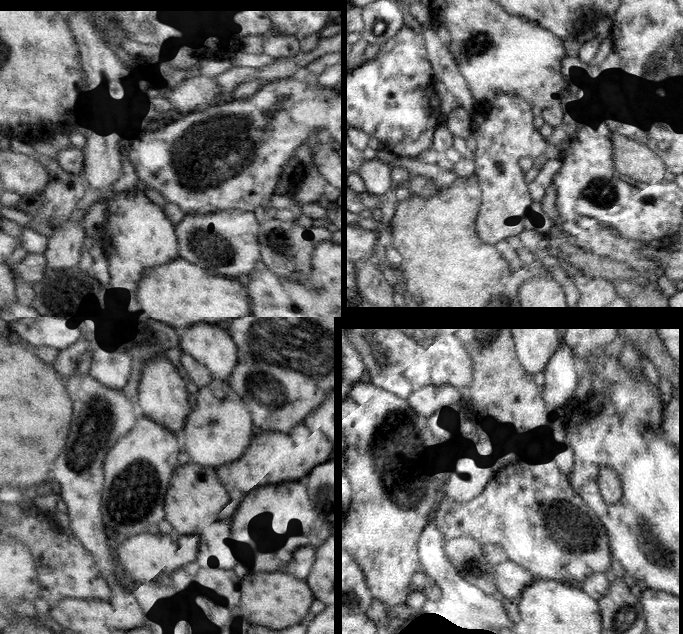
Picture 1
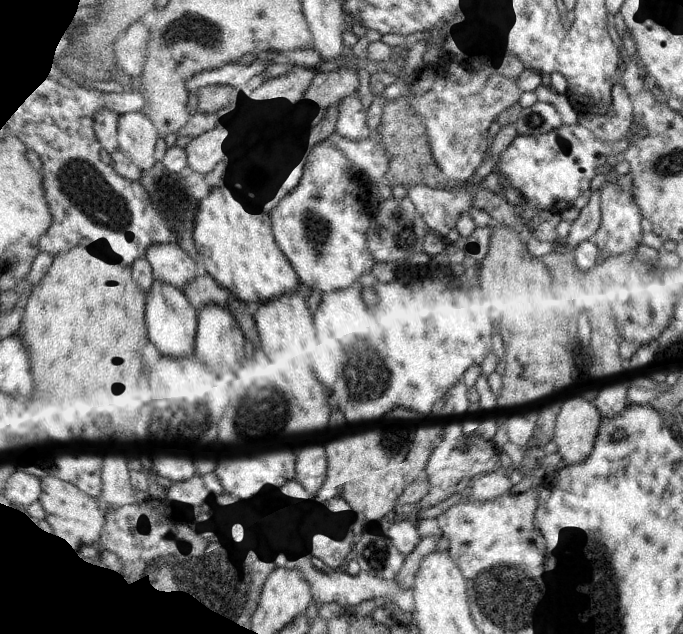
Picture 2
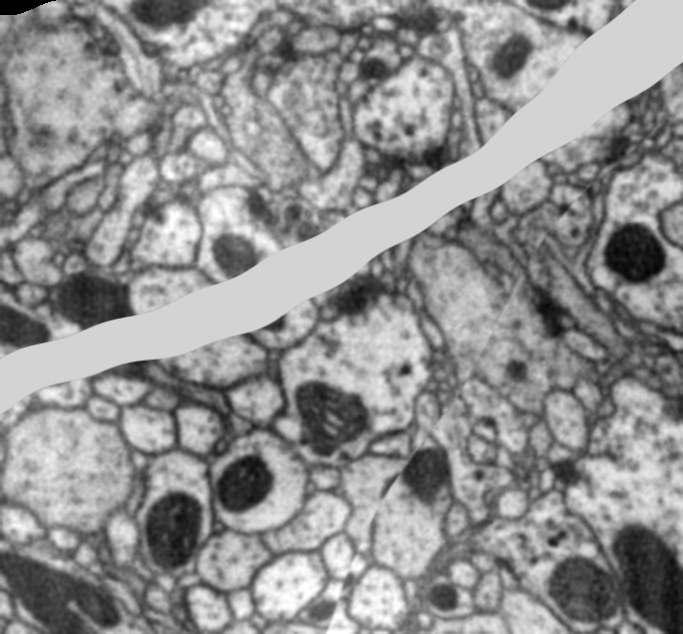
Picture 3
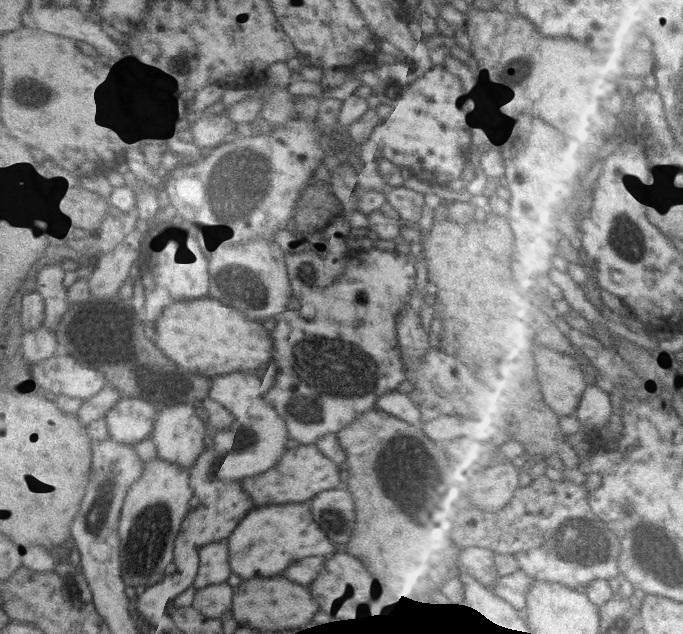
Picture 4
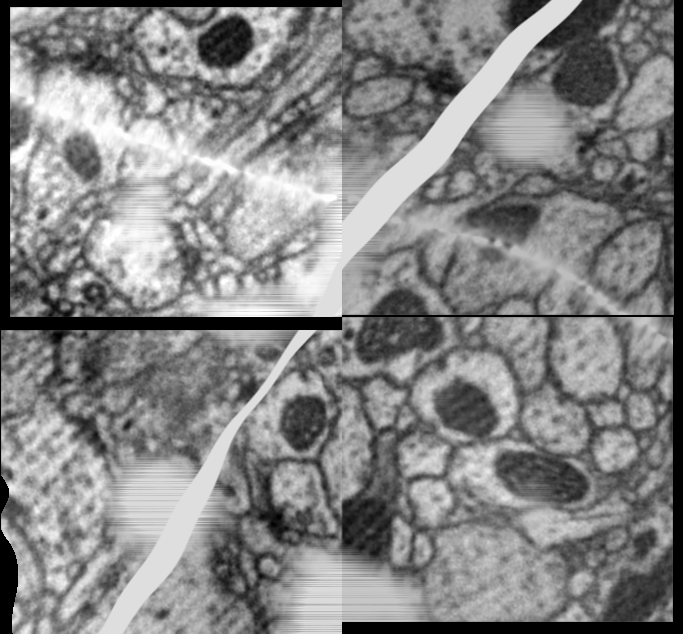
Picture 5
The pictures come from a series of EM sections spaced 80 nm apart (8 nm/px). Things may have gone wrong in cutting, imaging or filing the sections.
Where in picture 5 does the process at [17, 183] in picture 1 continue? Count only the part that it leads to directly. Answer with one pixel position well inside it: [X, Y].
[277, 600]

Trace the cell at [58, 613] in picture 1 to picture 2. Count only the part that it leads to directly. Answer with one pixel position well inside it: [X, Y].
[74, 514]

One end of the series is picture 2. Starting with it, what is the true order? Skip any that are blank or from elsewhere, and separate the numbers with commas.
2, 3, 5, 4, 1

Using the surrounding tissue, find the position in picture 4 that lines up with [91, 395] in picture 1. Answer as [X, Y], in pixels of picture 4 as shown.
[107, 448]

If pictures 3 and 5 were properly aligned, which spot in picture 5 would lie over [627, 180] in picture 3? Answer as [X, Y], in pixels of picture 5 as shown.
[154, 59]

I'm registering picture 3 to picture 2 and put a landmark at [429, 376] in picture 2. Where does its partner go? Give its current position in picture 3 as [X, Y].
[395, 401]

